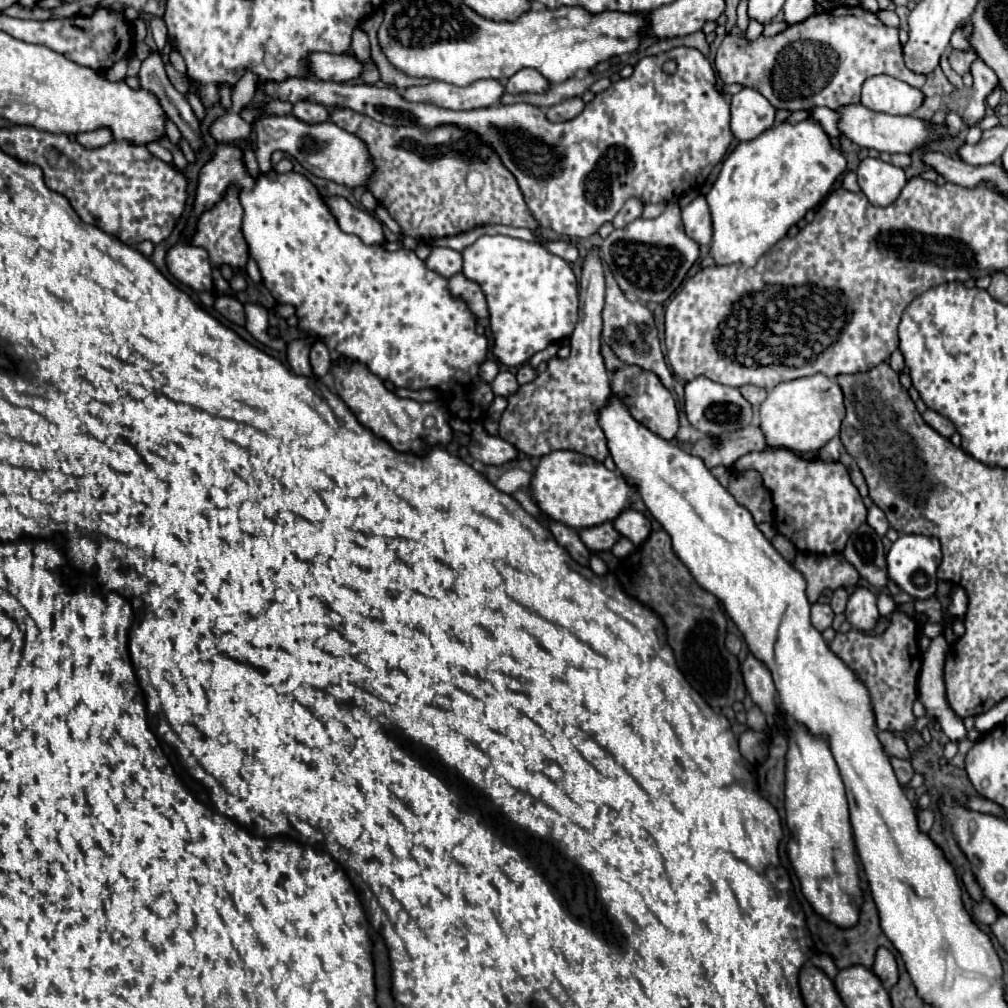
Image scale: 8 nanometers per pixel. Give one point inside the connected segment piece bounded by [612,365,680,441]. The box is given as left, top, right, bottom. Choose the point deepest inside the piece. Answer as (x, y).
(648, 401)

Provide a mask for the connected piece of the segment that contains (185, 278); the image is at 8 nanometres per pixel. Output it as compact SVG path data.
M182 243L168 251L166 255L168 271L180 283L192 287L194 291L212 291L212 265L204 249Z

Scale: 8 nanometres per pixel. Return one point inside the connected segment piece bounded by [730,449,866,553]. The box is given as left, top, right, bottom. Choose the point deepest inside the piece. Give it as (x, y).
(817, 507)

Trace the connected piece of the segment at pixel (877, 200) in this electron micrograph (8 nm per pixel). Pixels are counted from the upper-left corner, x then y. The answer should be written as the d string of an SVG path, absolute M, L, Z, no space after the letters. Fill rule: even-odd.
M866 157L858 169L858 183L872 205L890 205L906 185L906 175L892 163Z

